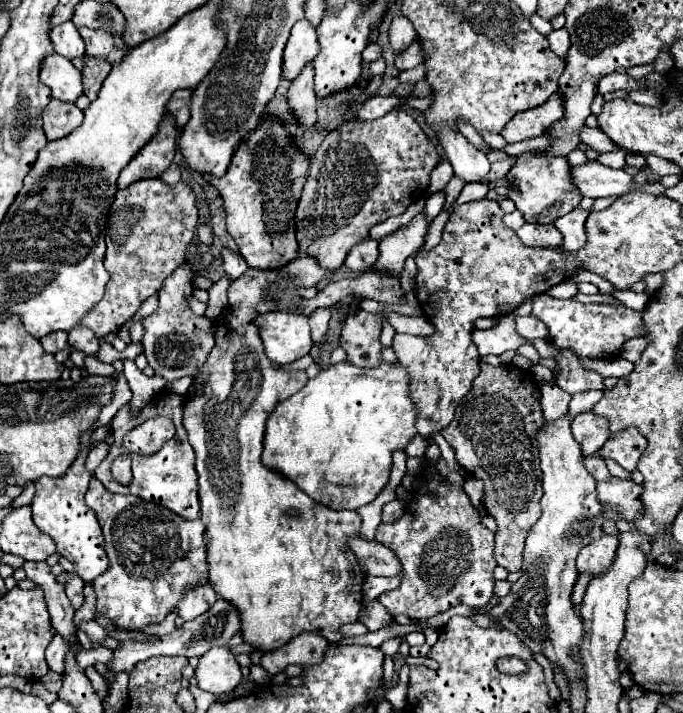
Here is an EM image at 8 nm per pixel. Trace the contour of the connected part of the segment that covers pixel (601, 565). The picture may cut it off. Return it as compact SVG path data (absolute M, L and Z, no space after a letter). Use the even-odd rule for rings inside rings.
M602 535L600 539L582 547L576 559L578 573L590 573L592 577L596 577L600 575L600 571L608 571L608 567L612 567L612 559L616 557L616 547L618 537L614 535Z

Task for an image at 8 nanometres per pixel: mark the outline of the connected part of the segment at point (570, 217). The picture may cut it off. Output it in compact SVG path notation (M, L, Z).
M576 207L568 215L554 221L558 231L564 235L564 245L562 247L564 247L566 253L576 253L580 247L584 247L586 217L588 217L588 211L584 211L582 207Z

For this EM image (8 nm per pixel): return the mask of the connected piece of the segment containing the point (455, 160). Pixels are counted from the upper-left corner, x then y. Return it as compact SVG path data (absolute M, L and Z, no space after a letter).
M440 127L436 131L438 143L442 145L446 159L454 167L454 173L466 183L480 181L490 171L488 157L478 151L460 131L452 127Z

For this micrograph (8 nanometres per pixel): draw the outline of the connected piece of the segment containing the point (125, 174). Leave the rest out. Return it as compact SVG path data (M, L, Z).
M164 115L158 133L140 149L140 153L122 169L118 177L118 189L124 189L140 179L160 177L172 163L176 153L176 123L172 115Z

